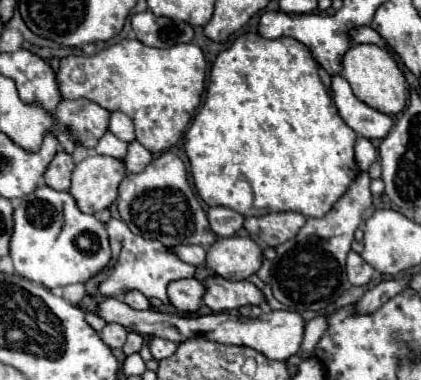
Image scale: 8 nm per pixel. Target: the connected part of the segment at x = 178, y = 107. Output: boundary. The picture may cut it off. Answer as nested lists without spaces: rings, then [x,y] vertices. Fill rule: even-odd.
[[[136,38],[120,40],[94,56],[60,60],[58,86],[64,98],[88,98],[106,110],[120,110],[134,120],[136,140],[152,154],[172,148],[188,128],[204,90],[206,60],[196,44],[152,48]]]

